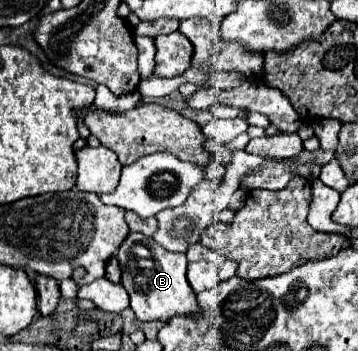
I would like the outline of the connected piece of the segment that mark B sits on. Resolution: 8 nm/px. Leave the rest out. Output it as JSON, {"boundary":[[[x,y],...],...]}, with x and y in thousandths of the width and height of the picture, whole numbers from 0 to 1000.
{"boundary":[[[358,661],[324,724],[341,764],[341,809],[363,838],[363,877],[385,912],[475,912],[492,895],[559,889],[547,838],[520,798],[520,724],[475,718],[447,701],[425,672],[391,661]]]}

